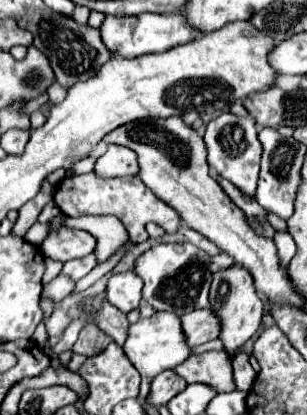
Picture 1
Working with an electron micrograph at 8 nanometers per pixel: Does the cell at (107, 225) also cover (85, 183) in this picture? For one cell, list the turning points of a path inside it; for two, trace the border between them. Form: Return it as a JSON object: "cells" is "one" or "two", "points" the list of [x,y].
{"cells":"two","points":[[65,216],[116,216],[119,220],[121,220],[123,226],[125,226],[125,228],[127,229],[130,241]]}

